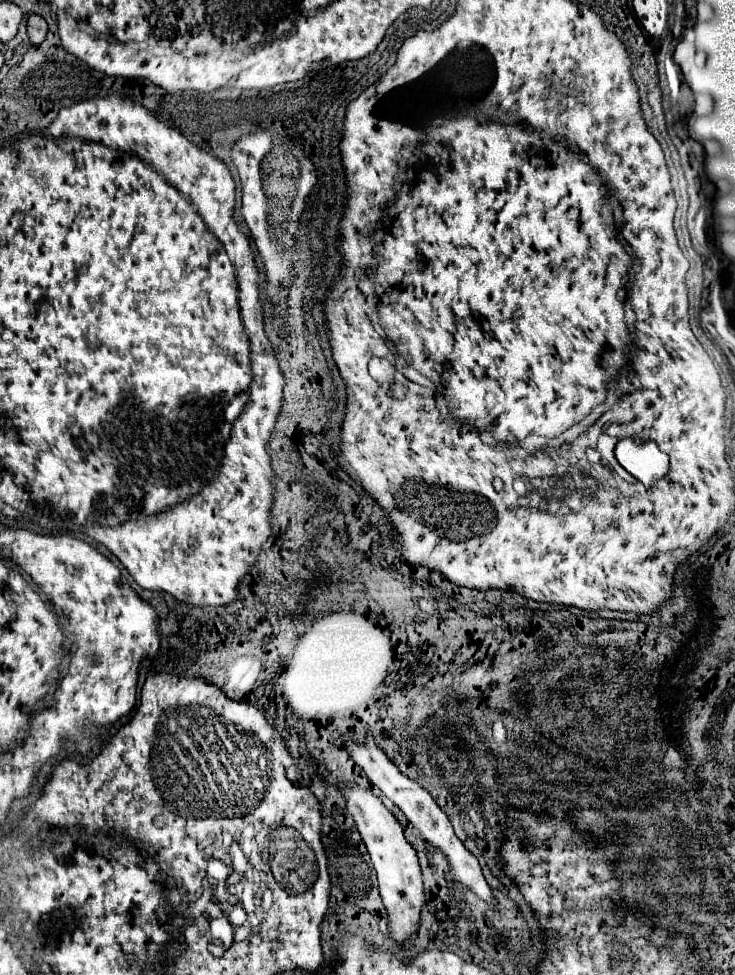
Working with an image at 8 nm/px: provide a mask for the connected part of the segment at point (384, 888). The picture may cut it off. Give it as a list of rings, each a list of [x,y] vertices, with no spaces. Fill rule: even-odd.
[[[356,783],[346,785],[342,793],[346,797],[348,811],[356,821],[356,827],[366,843],[372,865],[376,869],[382,903],[388,913],[390,937],[396,943],[406,943],[410,937],[416,935],[420,925],[420,913],[424,907],[424,885],[422,885],[418,855],[412,849],[412,845],[406,841],[396,817],[384,807],[384,803],[378,797],[374,797],[368,789],[362,789]]]

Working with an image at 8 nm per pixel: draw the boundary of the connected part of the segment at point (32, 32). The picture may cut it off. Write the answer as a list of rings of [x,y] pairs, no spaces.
[[[30,15],[26,29],[28,29],[28,37],[34,45],[40,45],[48,33],[48,25],[40,15]]]

